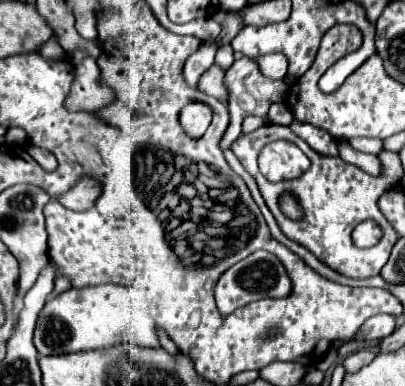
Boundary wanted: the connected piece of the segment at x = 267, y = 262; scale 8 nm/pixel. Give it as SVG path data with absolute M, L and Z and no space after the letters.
M264 250L250 254L248 258L234 264L228 272L224 272L216 284L216 304L220 314L230 314L236 308L242 308L254 300L262 298L284 298L290 294L290 278L282 266L282 262Z

